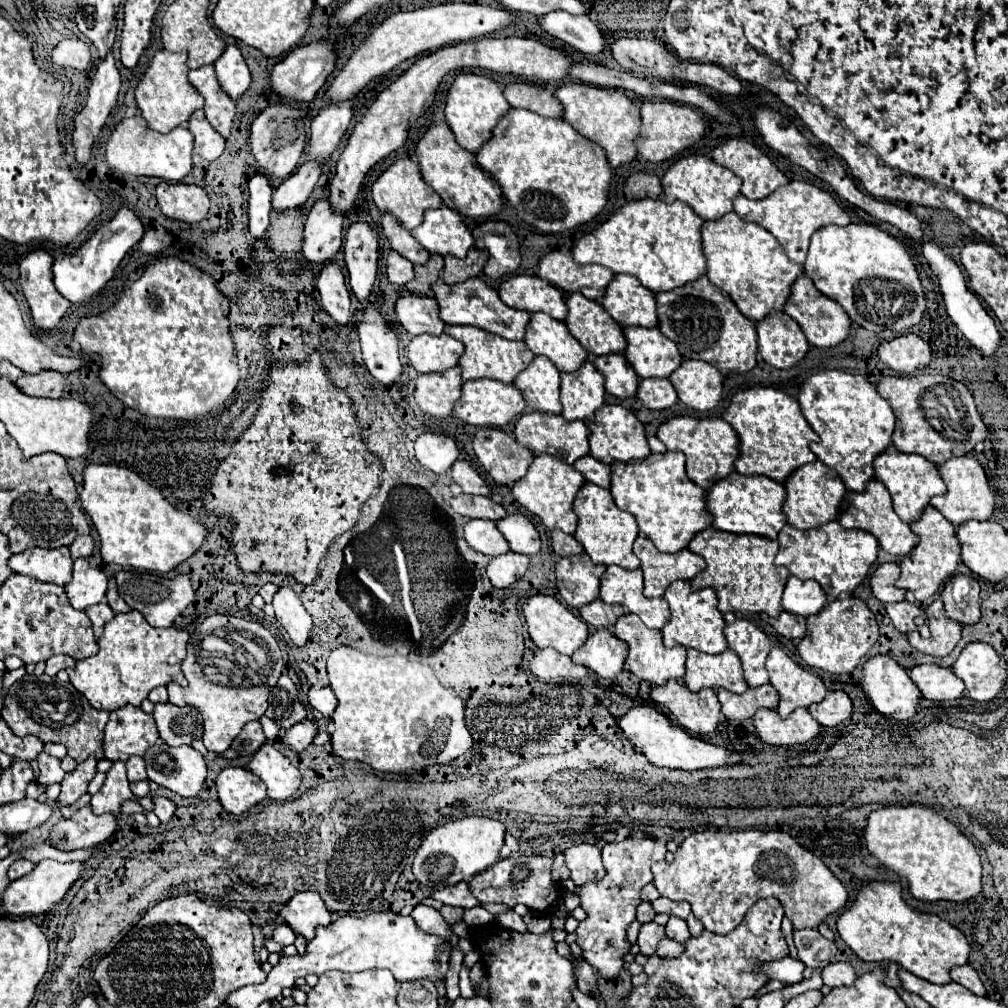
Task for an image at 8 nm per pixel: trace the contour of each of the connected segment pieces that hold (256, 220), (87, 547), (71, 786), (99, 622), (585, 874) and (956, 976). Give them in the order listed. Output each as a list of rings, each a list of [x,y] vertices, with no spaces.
[[[261,173],[249,179],[249,233],[253,239],[261,239],[265,229],[269,227],[269,215],[271,215],[271,185],[269,179]]]
[[[77,537],[71,545],[69,545],[71,557],[89,557],[93,553],[93,539],[91,537]]]
[[[89,757],[83,763],[79,763],[71,773],[67,773],[65,779],[61,781],[61,793],[57,797],[57,803],[67,807],[73,805],[83,793],[87,793],[87,785],[97,773],[95,767],[97,767],[97,759]]]
[[[101,601],[101,603],[93,605],[93,607],[87,607],[85,613],[89,615],[89,619],[91,619],[91,623],[93,623],[93,633],[95,633],[95,637],[99,637],[99,635],[103,633],[103,625],[105,625],[109,619],[113,619],[113,615],[115,615],[113,609],[107,605],[107,601]]]
[[[589,843],[571,845],[563,851],[563,857],[565,857],[565,867],[569,869],[575,885],[597,881],[601,879],[601,875],[605,875],[605,867],[601,863],[601,851],[595,845]]]
[[[967,963],[967,965],[957,965],[951,969],[951,979],[973,991],[975,995],[985,995],[985,985],[981,983],[977,971]]]

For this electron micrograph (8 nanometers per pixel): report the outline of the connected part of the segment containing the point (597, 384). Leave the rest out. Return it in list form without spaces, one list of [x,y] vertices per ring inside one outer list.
[[[583,361],[573,373],[561,373],[561,415],[567,421],[593,421],[593,415],[603,401],[603,375],[591,361]]]

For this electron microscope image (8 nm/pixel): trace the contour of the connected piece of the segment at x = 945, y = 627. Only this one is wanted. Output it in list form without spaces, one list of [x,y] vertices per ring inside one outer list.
[[[933,601],[925,613],[927,613],[931,637],[921,639],[921,635],[917,631],[911,631],[911,633],[907,633],[911,647],[921,653],[927,653],[931,657],[949,655],[955,649],[957,641],[961,639],[961,623],[957,623],[945,615],[943,601]]]

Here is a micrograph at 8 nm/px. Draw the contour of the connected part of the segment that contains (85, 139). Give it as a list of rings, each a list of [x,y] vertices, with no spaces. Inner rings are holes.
[[[109,51],[105,59],[99,61],[97,71],[93,75],[91,87],[89,87],[89,97],[83,107],[83,111],[75,117],[75,131],[73,131],[73,141],[75,141],[75,157],[79,165],[85,165],[91,153],[91,145],[97,139],[105,119],[109,117],[111,109],[117,103],[121,87],[121,75],[115,65],[115,57]]]

